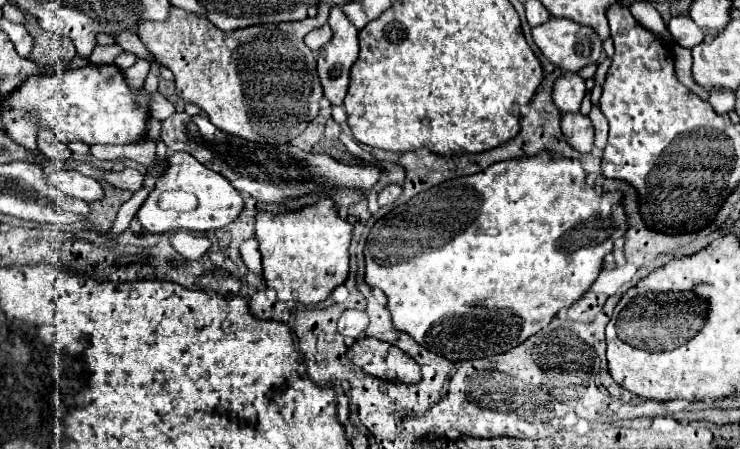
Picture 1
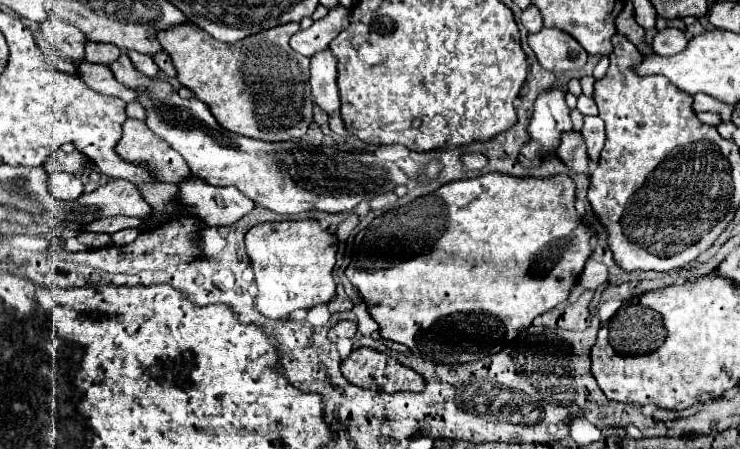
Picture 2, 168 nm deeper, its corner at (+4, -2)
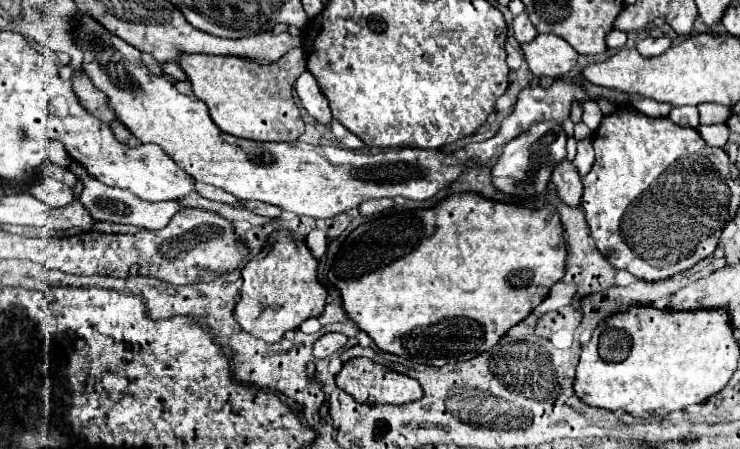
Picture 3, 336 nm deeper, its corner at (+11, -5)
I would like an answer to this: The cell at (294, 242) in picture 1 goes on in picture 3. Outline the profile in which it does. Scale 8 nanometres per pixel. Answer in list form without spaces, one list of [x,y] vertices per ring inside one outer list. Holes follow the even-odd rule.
[[[287,228],[271,232],[261,252],[241,270],[241,300],[235,306],[233,318],[245,332],[265,342],[273,344],[281,340],[287,330],[295,330],[303,320],[323,312],[327,304],[327,290],[321,286],[317,270],[319,260],[309,250],[305,238],[297,238]]]

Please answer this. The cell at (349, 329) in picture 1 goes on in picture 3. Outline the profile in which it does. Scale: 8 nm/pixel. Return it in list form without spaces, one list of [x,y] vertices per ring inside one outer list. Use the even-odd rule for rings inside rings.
[[[329,332],[329,334],[323,334],[317,342],[315,342],[315,348],[313,348],[313,354],[315,358],[327,358],[331,354],[335,354],[337,350],[341,350],[347,342],[347,336],[345,334],[339,334],[339,332]]]

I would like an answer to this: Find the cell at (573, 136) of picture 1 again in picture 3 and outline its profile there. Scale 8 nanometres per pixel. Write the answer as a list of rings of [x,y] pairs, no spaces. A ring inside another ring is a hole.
[[[563,160],[553,168],[551,180],[563,202],[569,202],[569,206],[579,206],[583,184],[581,184],[581,176],[577,174],[577,168],[569,160]]]

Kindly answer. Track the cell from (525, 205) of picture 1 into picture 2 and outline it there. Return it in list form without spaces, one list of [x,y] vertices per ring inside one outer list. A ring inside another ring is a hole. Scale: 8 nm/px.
[[[482,175],[476,179],[446,183],[430,195],[418,197],[416,201],[404,207],[396,207],[382,213],[366,229],[362,229],[354,239],[354,249],[350,255],[350,265],[346,267],[346,277],[362,295],[368,313],[380,325],[380,335],[384,339],[406,345],[416,357],[422,357],[426,361],[460,365],[460,363],[484,359],[486,355],[494,355],[502,347],[506,347],[506,343],[516,339],[516,335],[522,329],[528,329],[534,317],[554,309],[558,303],[568,299],[568,293],[574,287],[578,275],[584,269],[584,261],[590,257],[592,251],[590,247],[592,233],[574,209],[574,201],[576,201],[574,193],[576,193],[576,185],[568,175],[556,175],[550,179],[512,179],[510,175]]]

